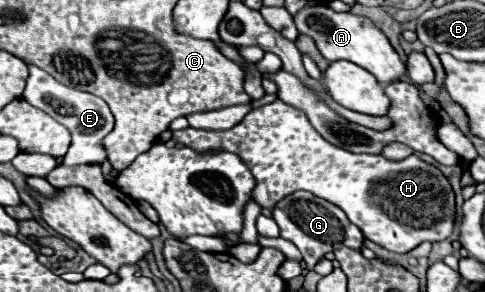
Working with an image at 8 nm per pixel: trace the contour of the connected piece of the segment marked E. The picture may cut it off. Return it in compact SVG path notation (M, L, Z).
M28 65L28 83L24 89L24 99L30 105L36 105L50 117L54 117L58 123L62 123L72 133L72 145L64 157L64 165L84 165L84 163L100 163L106 159L102 149L102 139L112 131L114 117L110 113L110 107L92 93L82 93L78 89L66 87L58 83L54 77L50 77L46 71L38 69L36 65Z

